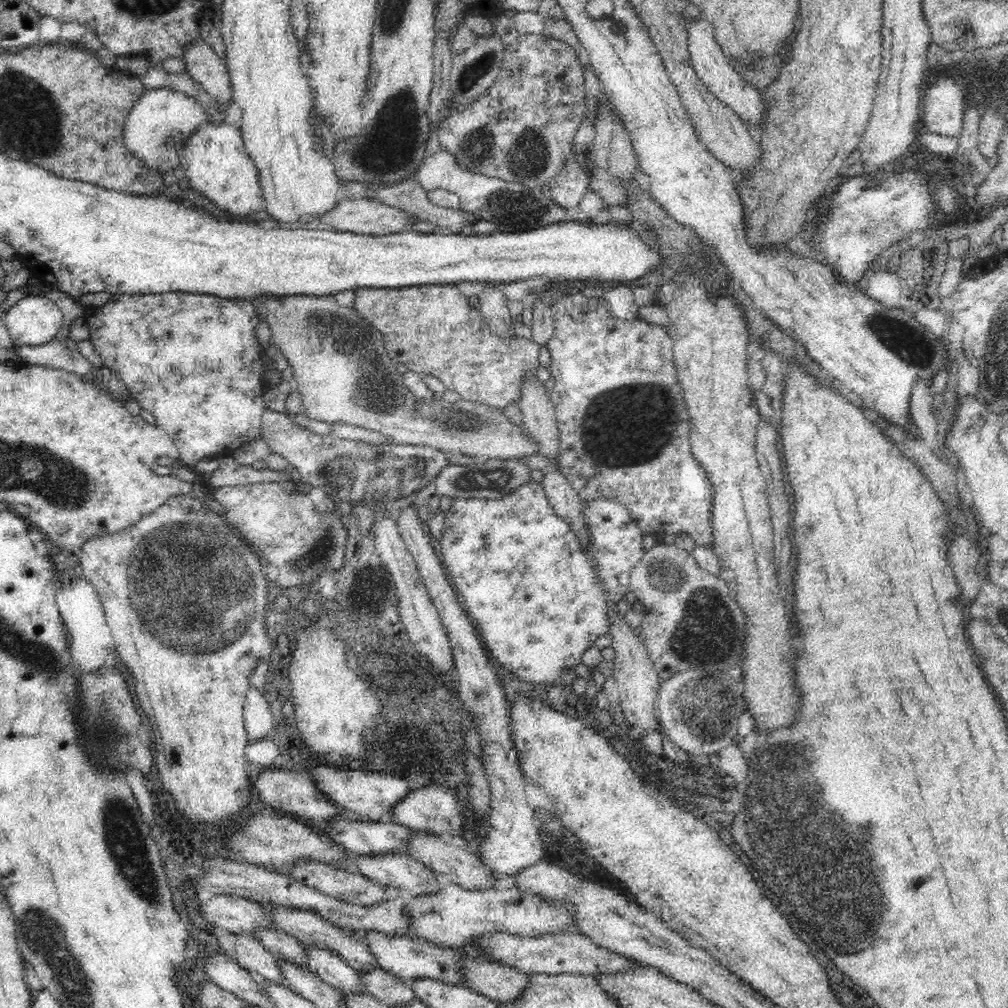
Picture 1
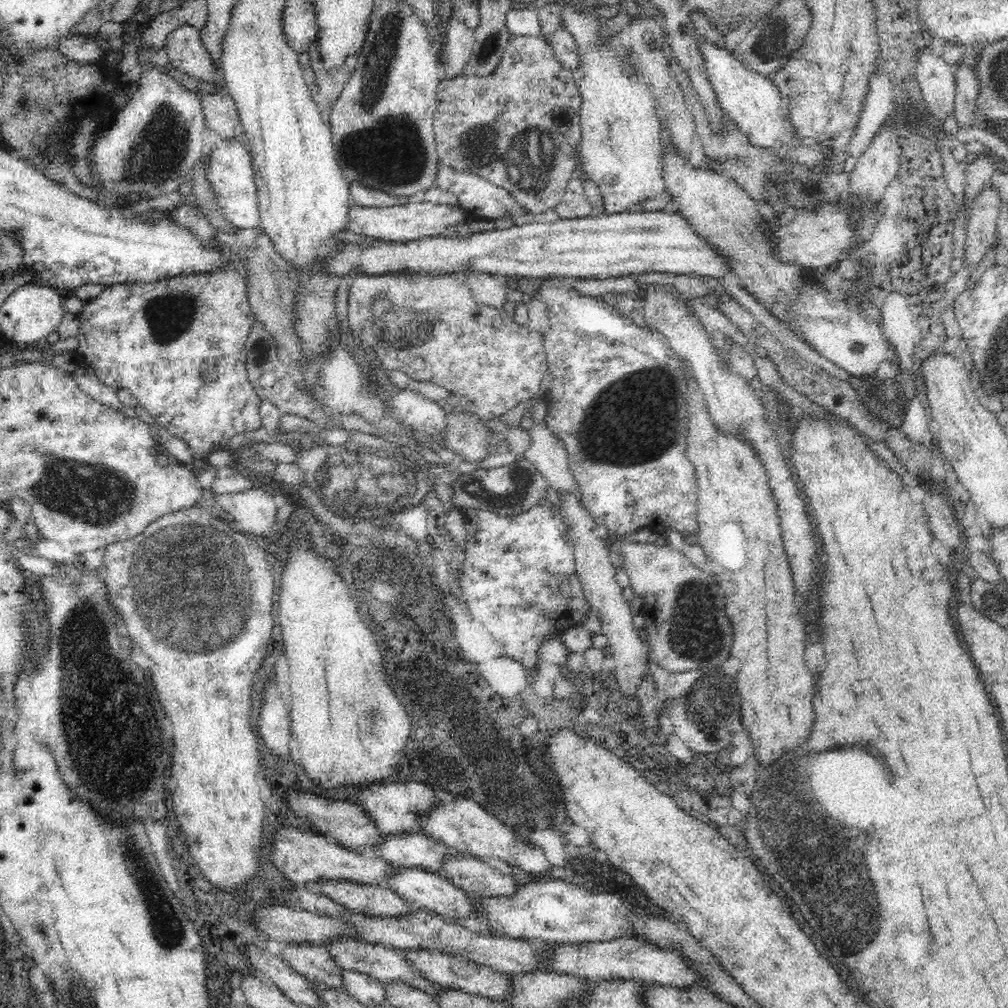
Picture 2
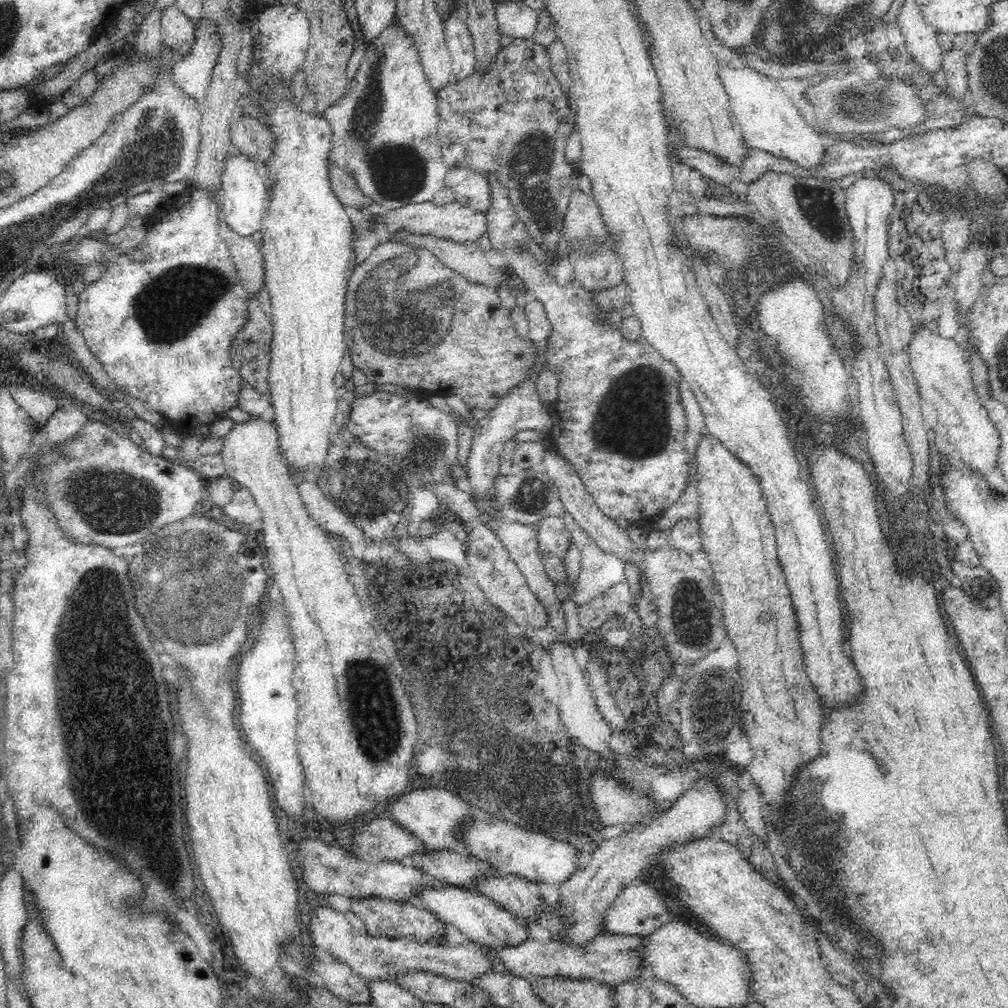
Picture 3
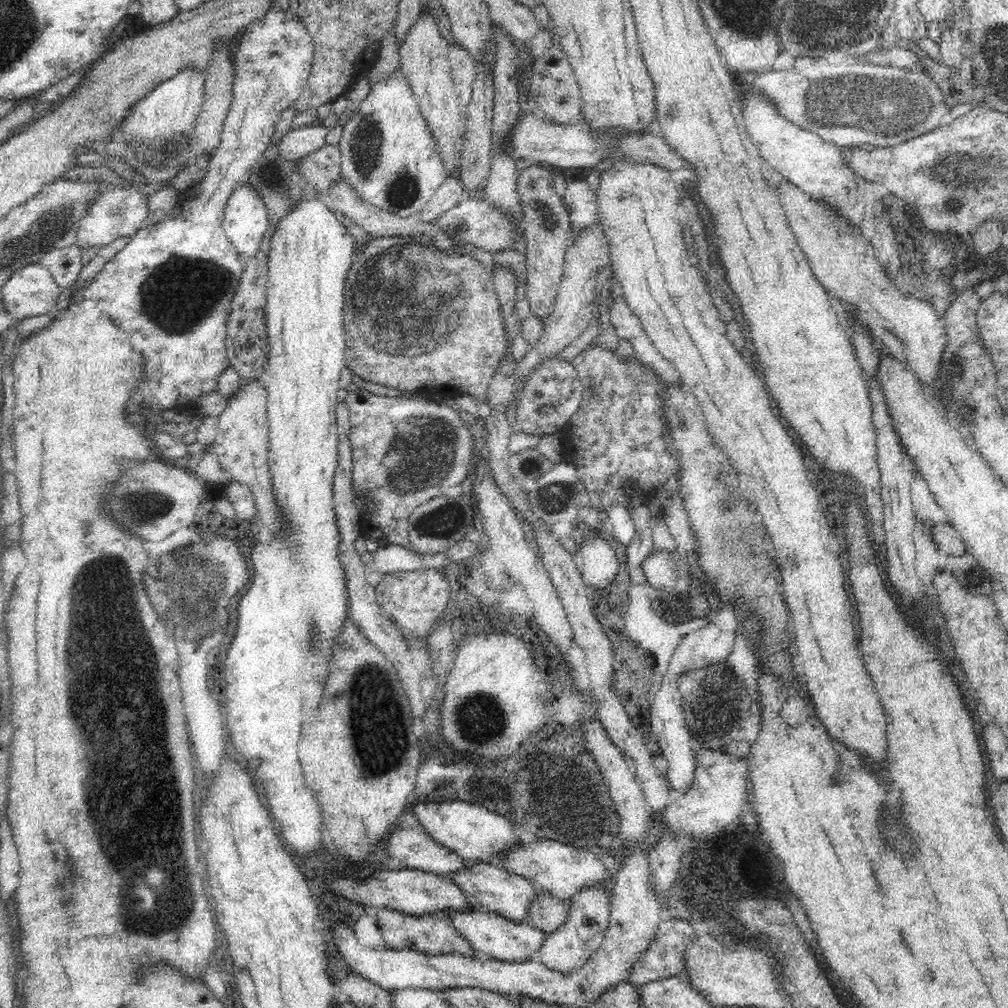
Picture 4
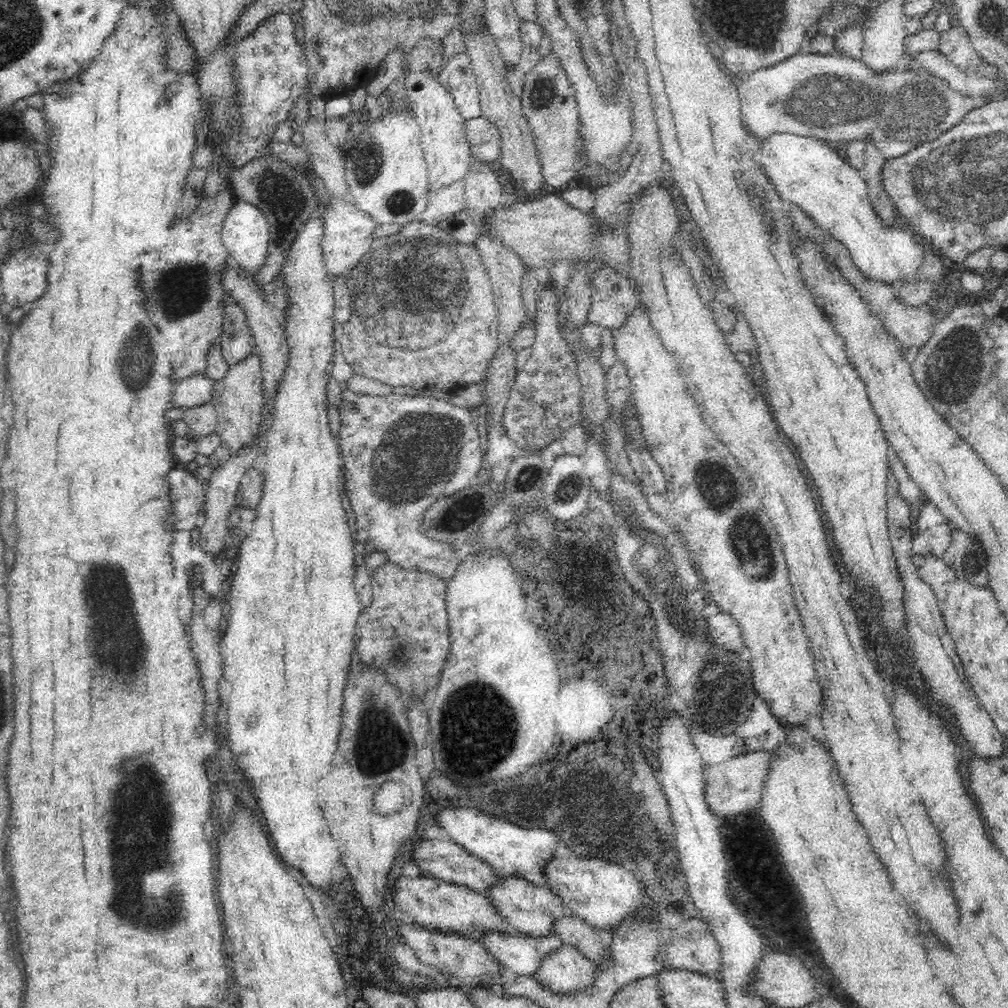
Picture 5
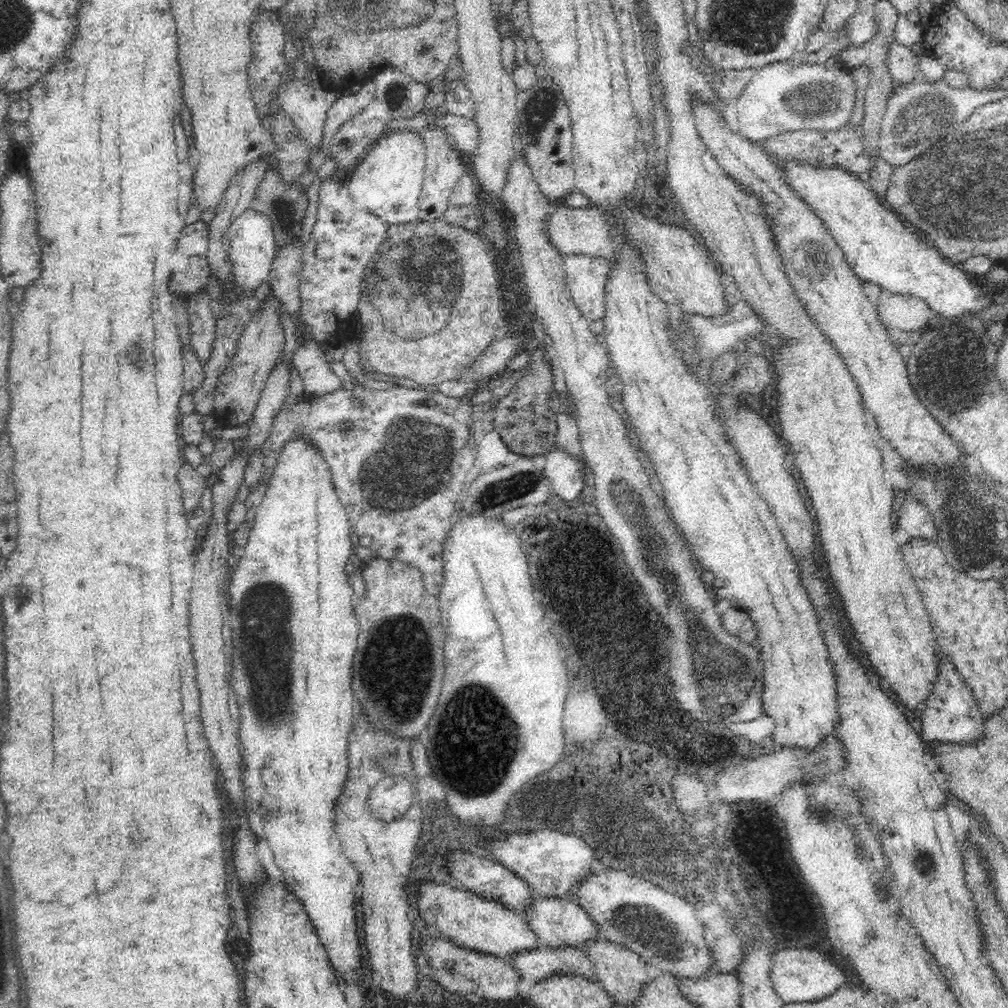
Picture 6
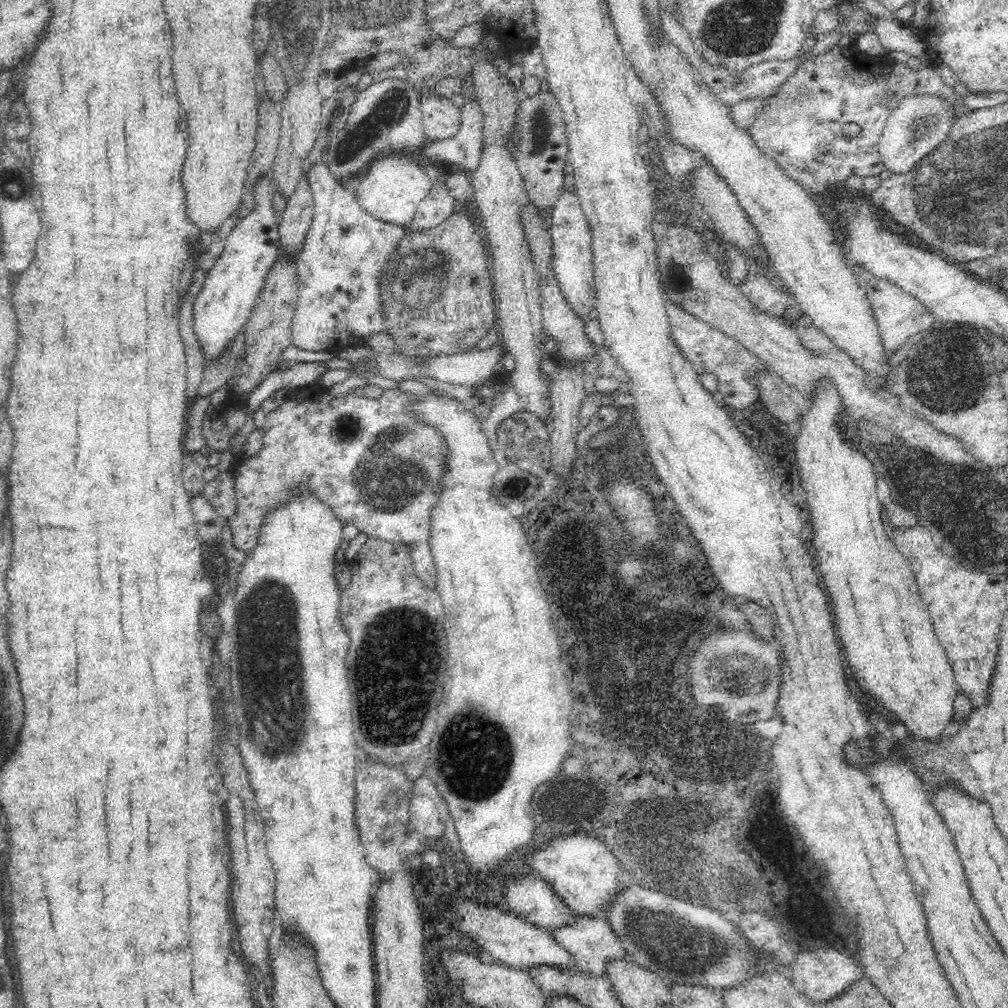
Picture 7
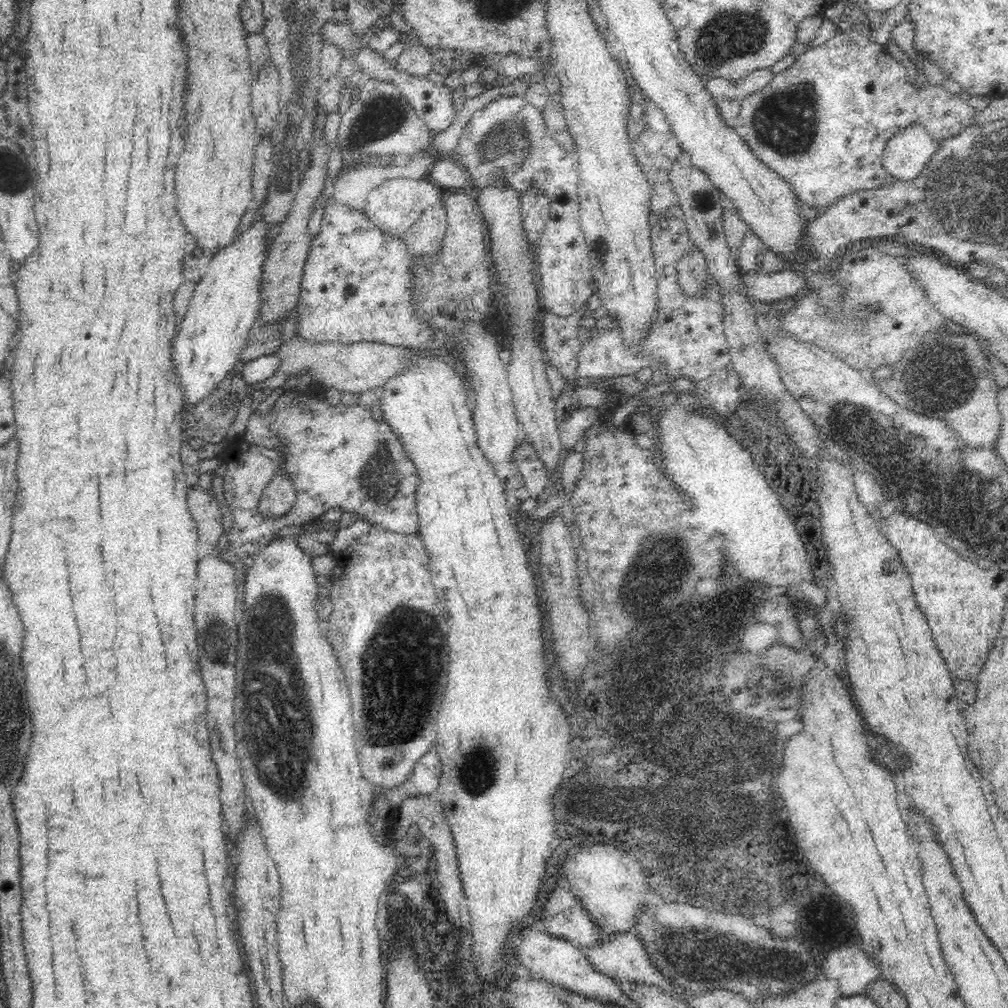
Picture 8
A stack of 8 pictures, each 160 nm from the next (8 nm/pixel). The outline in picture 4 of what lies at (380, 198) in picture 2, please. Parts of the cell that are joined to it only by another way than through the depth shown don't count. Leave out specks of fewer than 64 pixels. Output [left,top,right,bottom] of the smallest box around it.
[298,145,342,197]

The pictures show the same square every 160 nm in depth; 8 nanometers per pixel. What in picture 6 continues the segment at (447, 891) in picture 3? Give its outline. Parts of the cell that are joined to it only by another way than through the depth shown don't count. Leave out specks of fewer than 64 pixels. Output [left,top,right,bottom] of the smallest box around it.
[511,946,596,984]

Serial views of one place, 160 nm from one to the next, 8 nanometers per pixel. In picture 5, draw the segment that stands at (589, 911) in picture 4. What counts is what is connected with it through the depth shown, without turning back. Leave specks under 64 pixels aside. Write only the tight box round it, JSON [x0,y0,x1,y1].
[534,942,595,994]

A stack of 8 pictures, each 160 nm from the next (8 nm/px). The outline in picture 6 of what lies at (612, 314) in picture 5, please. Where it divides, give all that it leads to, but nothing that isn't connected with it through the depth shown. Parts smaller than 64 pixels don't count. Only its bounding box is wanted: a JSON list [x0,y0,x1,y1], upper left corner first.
[563,254,610,321]

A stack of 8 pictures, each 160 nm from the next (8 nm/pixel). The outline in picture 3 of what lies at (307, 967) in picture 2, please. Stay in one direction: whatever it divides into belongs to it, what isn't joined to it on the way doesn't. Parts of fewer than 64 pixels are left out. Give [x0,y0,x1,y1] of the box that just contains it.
[308,954,372,1005]

